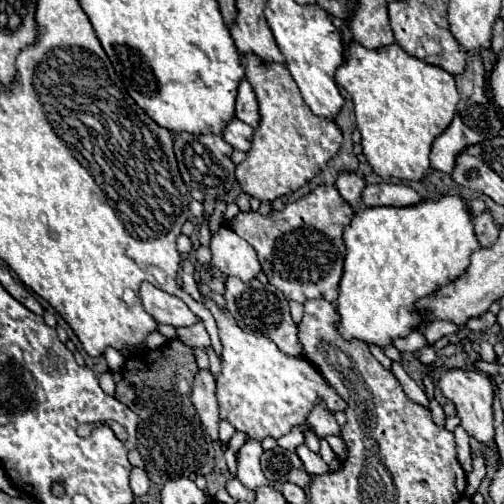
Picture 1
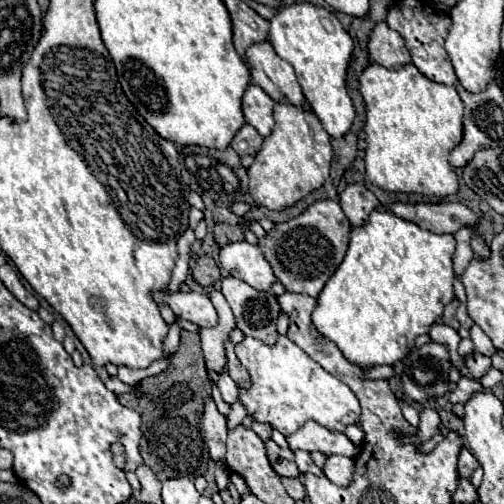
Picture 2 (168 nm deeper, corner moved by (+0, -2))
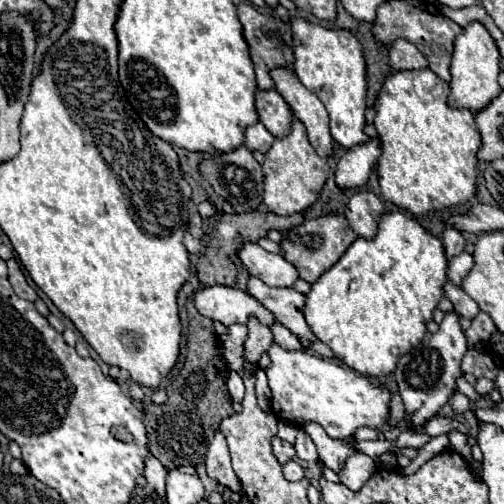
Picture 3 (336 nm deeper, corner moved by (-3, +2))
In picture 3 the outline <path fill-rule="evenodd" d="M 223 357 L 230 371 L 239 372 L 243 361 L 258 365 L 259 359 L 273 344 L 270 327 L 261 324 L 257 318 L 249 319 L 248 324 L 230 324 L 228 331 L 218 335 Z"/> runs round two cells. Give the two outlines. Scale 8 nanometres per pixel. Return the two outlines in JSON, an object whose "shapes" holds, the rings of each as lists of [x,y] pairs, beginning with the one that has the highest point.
{"shapes":[[[[257,318],[249,319],[247,329],[248,336],[243,343],[243,359],[258,365],[259,359],[273,344],[273,336],[270,327],[261,324]]],[[[230,324],[228,331],[218,335],[222,347],[223,357],[228,362],[230,371],[239,372],[243,368],[243,343],[248,336],[247,325]]]]}

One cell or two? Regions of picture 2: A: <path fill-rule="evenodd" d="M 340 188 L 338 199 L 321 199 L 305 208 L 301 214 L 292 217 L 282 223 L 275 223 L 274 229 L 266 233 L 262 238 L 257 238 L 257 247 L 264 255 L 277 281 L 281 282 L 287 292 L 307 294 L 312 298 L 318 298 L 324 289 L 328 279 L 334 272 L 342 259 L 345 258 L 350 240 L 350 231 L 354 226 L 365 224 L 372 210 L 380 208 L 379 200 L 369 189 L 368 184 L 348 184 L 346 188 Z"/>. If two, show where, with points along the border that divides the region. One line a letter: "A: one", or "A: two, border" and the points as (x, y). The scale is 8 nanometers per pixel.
A: two, border (338, 199), (339, 206), (352, 227)

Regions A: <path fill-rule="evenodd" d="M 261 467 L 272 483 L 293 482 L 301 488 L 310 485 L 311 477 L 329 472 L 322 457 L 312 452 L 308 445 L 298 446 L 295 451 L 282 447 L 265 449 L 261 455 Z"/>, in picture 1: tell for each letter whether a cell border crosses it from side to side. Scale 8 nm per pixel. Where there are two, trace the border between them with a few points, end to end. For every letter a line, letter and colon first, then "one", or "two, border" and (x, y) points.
A: two, border (295, 451), (294, 453), (299, 458), (303, 468), (311, 476)

